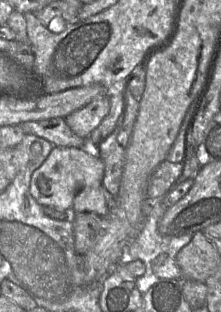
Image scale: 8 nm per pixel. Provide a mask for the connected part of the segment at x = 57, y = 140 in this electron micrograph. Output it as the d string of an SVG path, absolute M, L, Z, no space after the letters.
M64 118L30 121L20 124L25 134L39 136L55 147L87 147L87 139L77 136L68 126Z

